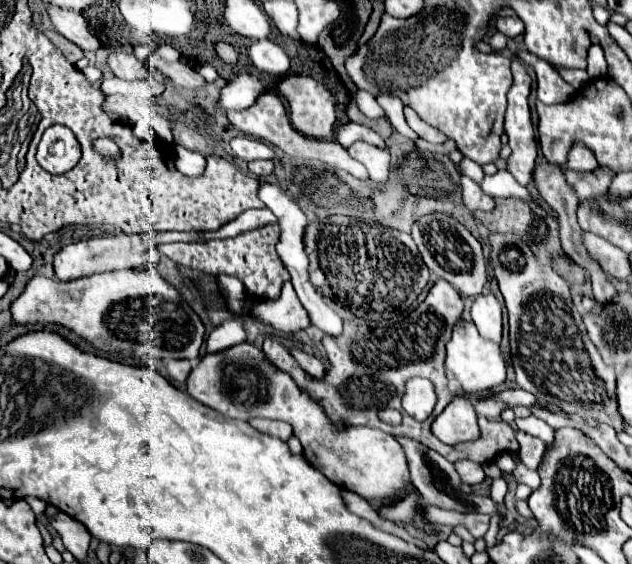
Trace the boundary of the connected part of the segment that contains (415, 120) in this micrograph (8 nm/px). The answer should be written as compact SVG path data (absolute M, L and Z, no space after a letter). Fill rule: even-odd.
M405 107L405 117L407 117L409 127L411 127L421 139L425 139L425 141L429 141L429 143L435 143L435 145L441 145L441 143L447 141L447 137L445 137L439 129L435 129L435 127L431 127L431 125L427 125L425 121L421 121L409 107Z

